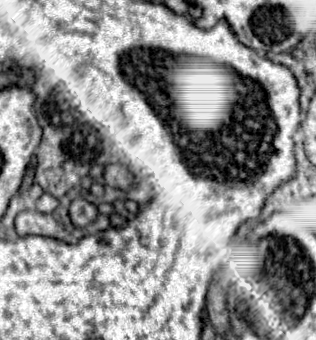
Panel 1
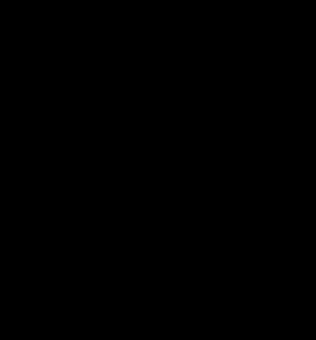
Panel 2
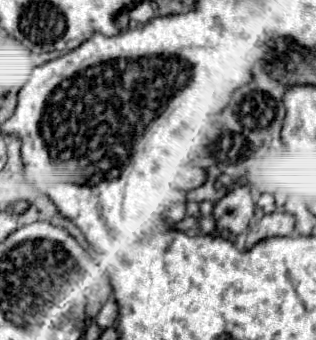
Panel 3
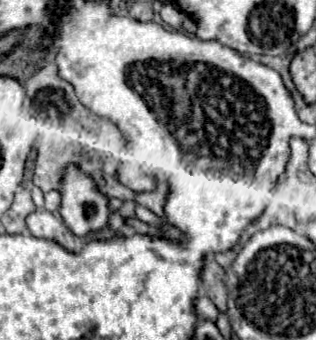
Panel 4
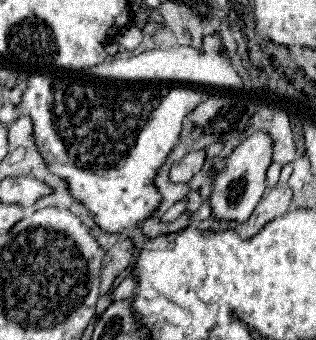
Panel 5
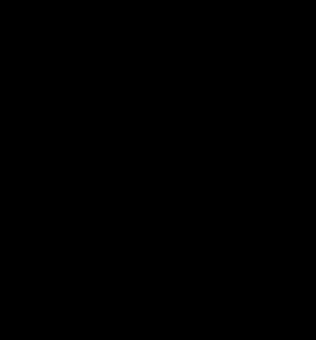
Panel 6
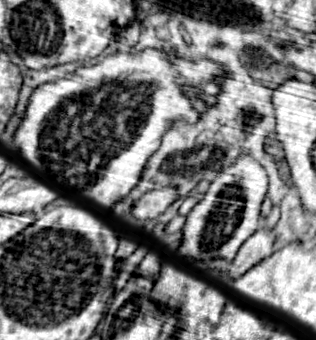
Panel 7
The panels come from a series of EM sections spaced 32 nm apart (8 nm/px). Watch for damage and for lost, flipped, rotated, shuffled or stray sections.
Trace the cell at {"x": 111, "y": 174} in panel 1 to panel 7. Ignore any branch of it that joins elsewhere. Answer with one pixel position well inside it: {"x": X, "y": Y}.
{"x": 150, "y": 206}

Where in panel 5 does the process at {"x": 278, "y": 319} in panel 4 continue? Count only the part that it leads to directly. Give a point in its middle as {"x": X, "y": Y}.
{"x": 38, "y": 292}

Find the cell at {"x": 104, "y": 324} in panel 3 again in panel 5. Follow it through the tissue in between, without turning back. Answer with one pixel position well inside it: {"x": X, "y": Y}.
{"x": 126, "y": 287}

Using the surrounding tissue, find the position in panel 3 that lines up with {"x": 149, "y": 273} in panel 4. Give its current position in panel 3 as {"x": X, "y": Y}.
{"x": 168, "y": 275}

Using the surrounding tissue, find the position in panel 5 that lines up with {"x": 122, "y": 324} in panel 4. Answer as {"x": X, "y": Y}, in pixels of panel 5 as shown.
{"x": 203, "y": 308}

